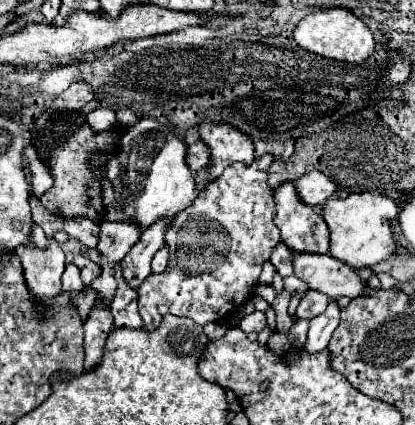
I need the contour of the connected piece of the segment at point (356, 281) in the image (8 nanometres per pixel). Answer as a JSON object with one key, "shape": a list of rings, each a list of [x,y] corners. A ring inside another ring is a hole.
{"shape":[[[295,253],[293,255],[295,275],[309,285],[309,289],[323,291],[329,299],[337,297],[359,297],[365,289],[365,281],[359,279],[355,269],[335,261],[331,255],[319,253]]]}

